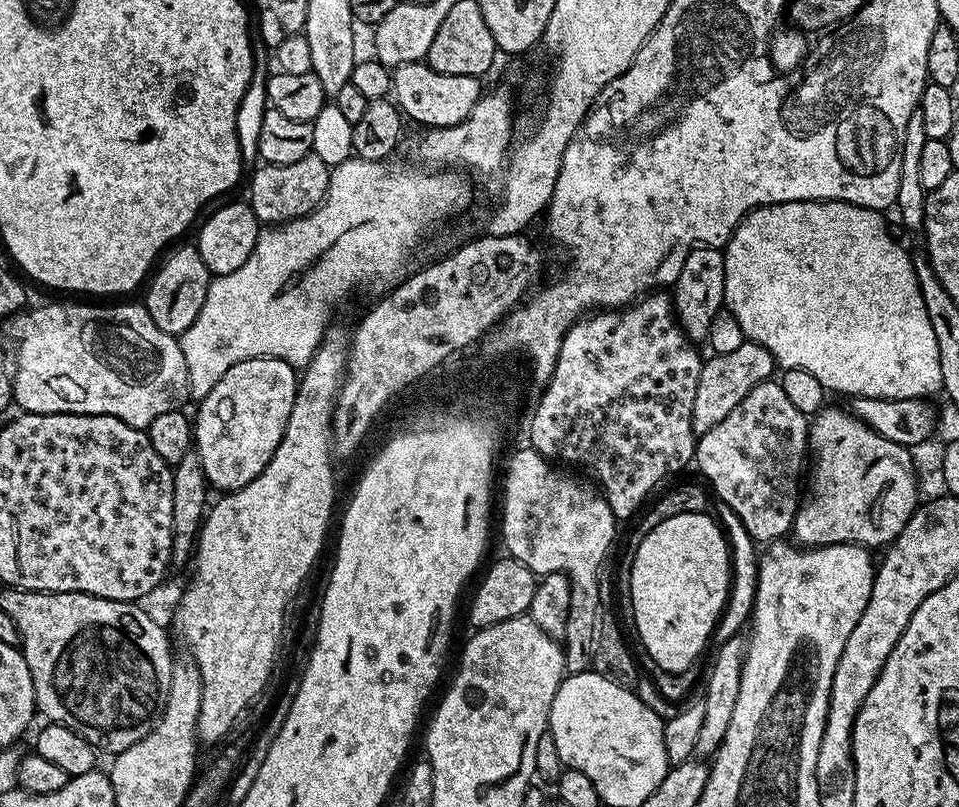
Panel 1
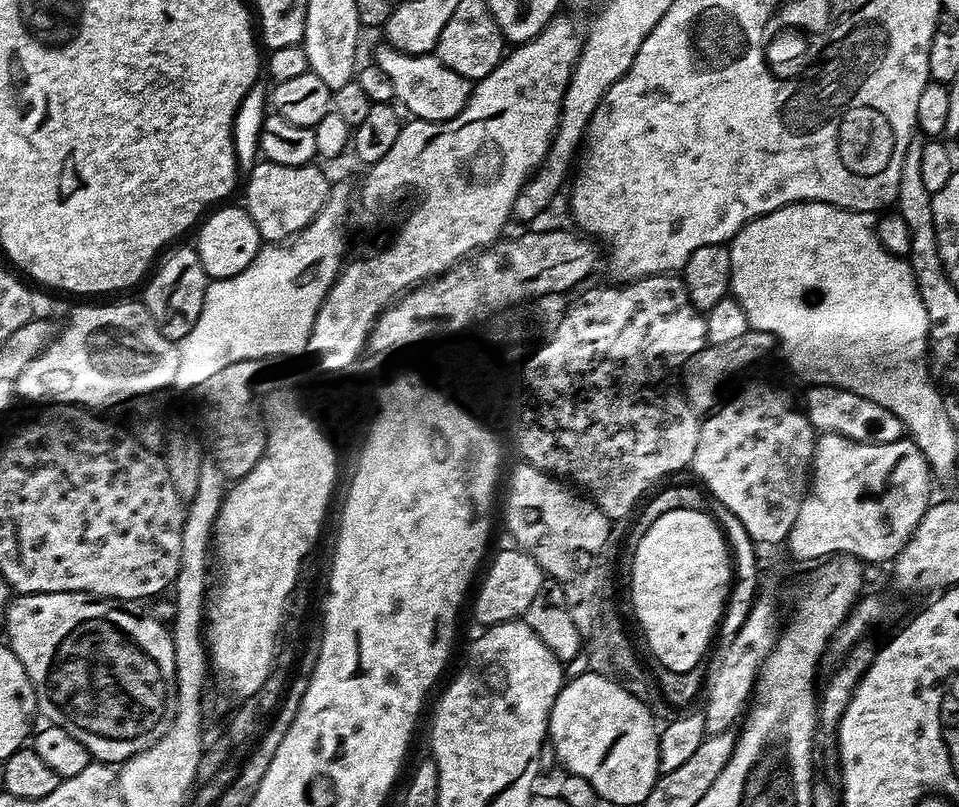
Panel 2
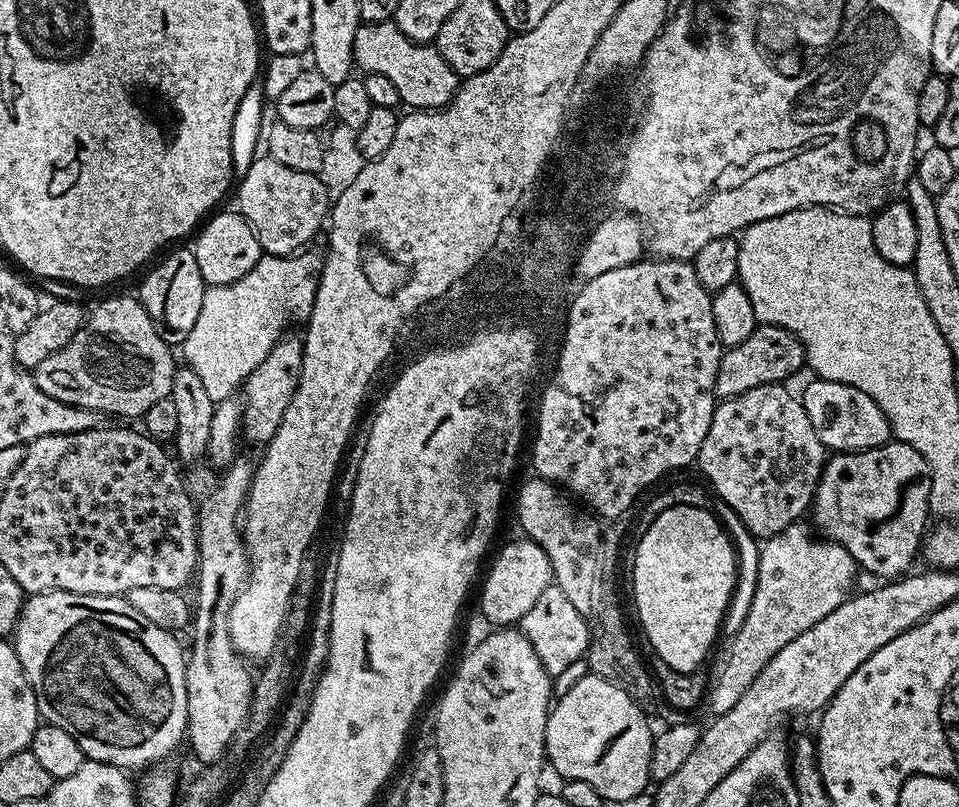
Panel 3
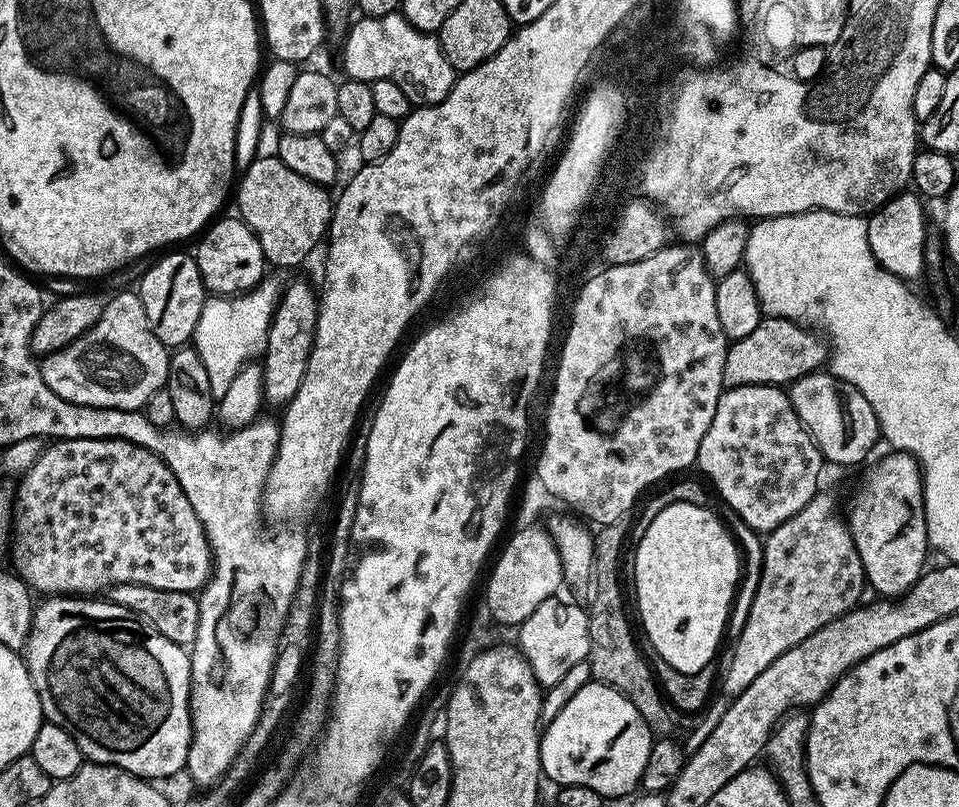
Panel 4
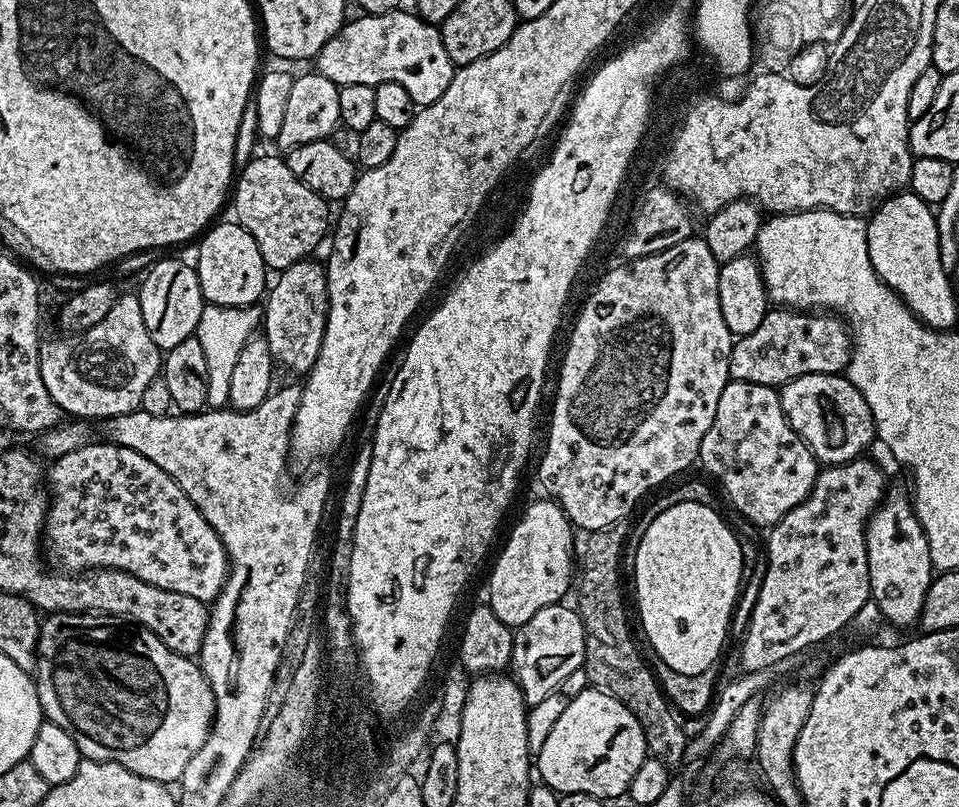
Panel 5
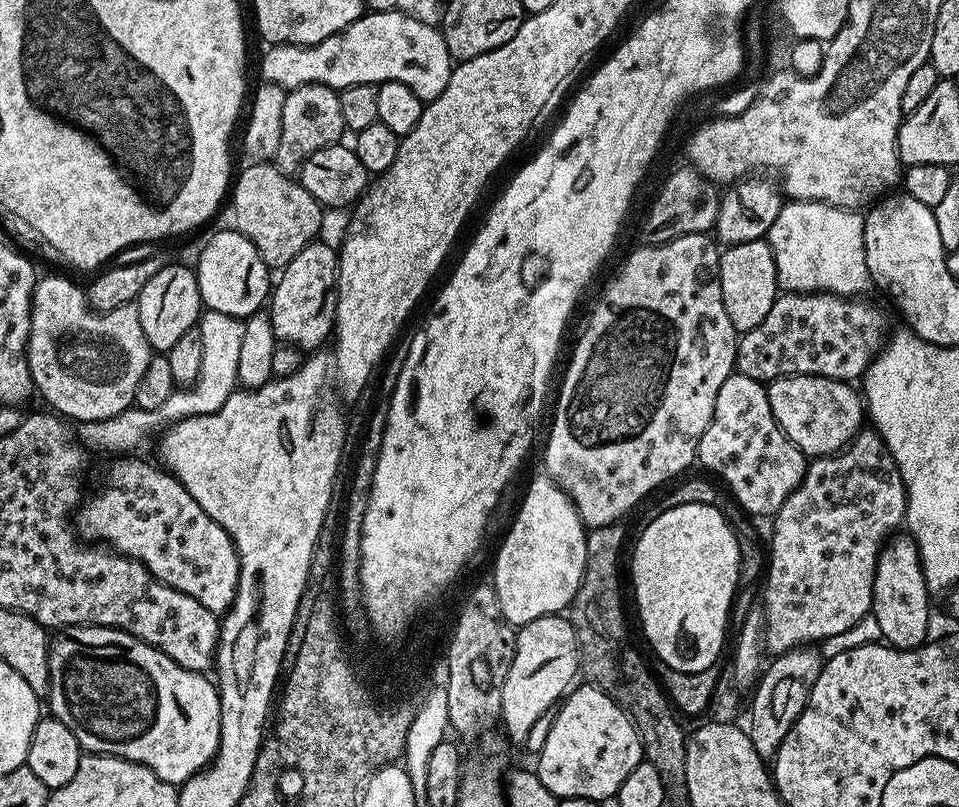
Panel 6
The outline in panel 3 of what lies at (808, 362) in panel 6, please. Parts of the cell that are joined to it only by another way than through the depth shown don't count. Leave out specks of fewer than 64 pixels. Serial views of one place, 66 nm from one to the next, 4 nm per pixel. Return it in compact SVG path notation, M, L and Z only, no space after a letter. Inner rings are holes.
M760 324L746 342L738 342L738 346L727 349L721 355L716 375L716 395L720 400L729 400L758 386L787 381L787 376L794 375L805 364L804 347L797 336L776 324Z

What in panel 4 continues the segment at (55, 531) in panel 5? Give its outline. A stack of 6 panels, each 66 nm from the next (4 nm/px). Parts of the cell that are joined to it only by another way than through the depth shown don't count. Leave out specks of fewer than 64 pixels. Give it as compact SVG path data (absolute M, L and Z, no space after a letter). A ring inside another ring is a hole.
M74 438L73 440L53 440L45 447L44 453L38 458L38 462L34 462L34 466L30 466L27 472L19 477L20 489L14 492L14 523L10 532L10 553L12 552L12 564L15 575L19 576L33 593L39 594L100 594L103 590L110 590L115 584L137 584L138 586L150 586L154 590L170 590L171 592L190 592L199 593L207 584L209 576L212 574L212 551L208 545L206 534L202 530L202 522L198 522L198 514L194 514L194 506L190 506L190 498L186 498L186 494L182 490L182 486L178 482L178 478L174 478L174 474L167 468L158 457L150 450L146 450L142 446L138 446L134 442L126 442L125 440L107 440L106 438Z

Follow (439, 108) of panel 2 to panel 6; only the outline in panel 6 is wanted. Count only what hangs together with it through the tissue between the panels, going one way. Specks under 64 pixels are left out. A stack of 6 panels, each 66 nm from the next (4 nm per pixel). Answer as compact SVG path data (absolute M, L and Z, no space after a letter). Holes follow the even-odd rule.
M393 10L365 11L346 30L317 44L303 48L297 44L274 44L260 60L260 80L291 90L300 84L325 84L342 89L359 84L381 85L388 80L406 82L422 101L433 100L446 90L454 61L446 46L443 31L437 25L427 25L418 18Z

